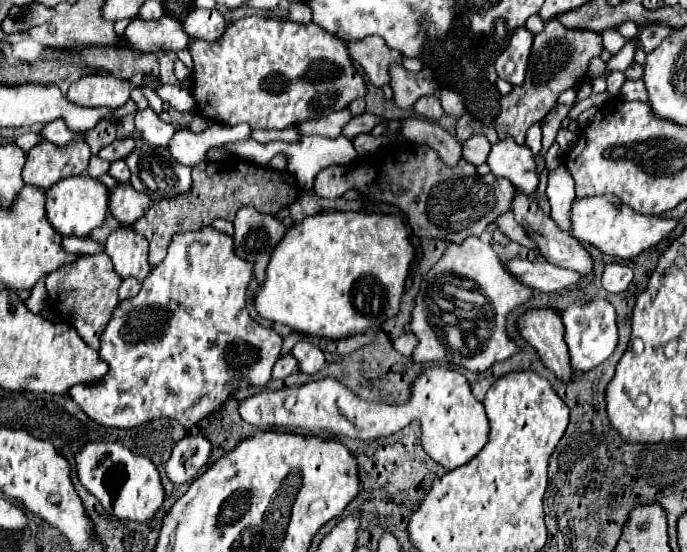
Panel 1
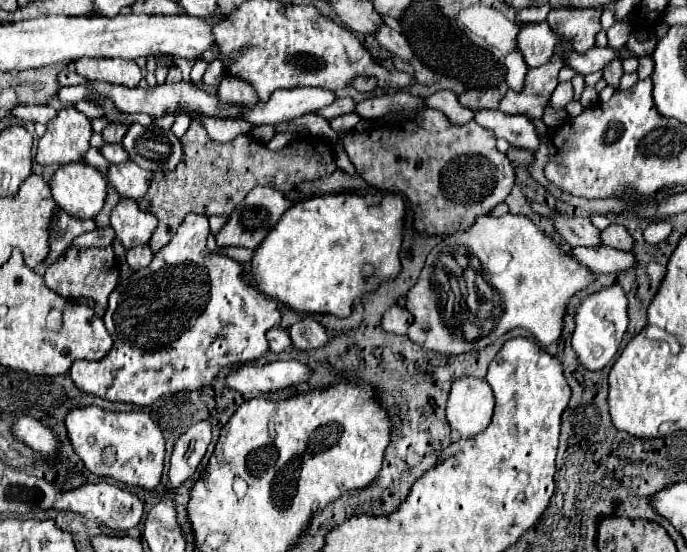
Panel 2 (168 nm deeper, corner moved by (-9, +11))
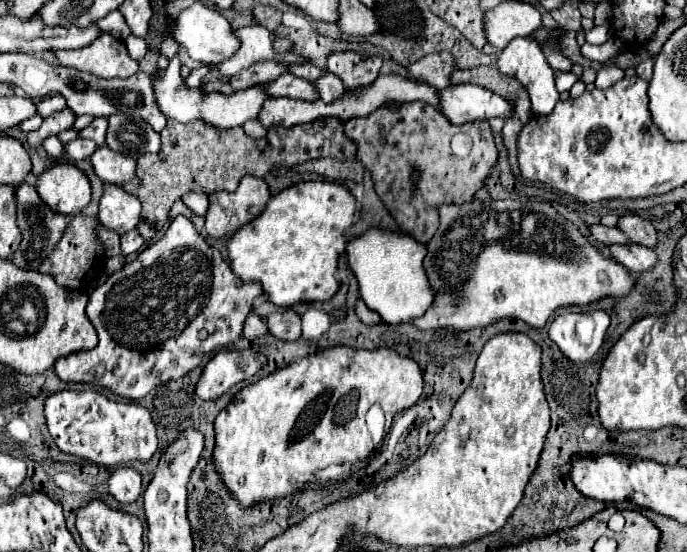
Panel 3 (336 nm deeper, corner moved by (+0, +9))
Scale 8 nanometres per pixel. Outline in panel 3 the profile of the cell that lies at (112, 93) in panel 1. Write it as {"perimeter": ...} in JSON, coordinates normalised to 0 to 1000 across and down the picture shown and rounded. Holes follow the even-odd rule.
{"perimeter":[[[157,58],[146,76],[134,76],[134,83],[122,91],[87,91],[82,105],[90,120],[131,130],[146,141],[186,141],[201,130],[201,112],[192,109],[183,83]]]}

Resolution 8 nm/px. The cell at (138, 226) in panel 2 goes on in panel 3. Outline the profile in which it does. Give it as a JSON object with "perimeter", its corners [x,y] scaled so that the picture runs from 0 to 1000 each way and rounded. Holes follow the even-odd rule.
{"perimeter":[[[151,337],[143,399],[175,428],[195,417],[204,402],[207,373],[198,355],[183,351],[175,337]]]}

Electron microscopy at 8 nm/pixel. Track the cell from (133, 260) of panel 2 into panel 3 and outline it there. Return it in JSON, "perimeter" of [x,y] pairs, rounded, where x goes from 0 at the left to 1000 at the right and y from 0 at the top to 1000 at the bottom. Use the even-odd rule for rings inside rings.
{"perimeter":[[[192,417],[192,424],[180,424],[175,431],[175,438],[178,438],[178,464],[183,464],[183,467],[195,464],[204,453],[204,446],[210,442],[210,435],[201,424],[201,417]]]}

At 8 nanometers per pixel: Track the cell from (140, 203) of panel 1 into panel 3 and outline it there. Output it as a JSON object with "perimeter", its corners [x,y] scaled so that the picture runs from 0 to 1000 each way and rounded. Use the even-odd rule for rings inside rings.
{"perimeter":[[[146,264],[140,279],[131,286],[140,319],[151,333],[166,333],[166,337],[180,337],[183,330],[198,322],[198,290],[180,286],[180,279],[169,279],[157,272],[154,264]]]}

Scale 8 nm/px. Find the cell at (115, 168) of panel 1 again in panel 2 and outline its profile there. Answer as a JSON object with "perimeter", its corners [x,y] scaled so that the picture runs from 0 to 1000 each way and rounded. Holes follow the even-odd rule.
{"perimeter":[[[150,261],[147,264],[147,272],[144,272],[159,293],[182,293],[182,290],[188,290],[188,283],[185,283],[185,275],[179,272],[179,264],[176,261]]]}

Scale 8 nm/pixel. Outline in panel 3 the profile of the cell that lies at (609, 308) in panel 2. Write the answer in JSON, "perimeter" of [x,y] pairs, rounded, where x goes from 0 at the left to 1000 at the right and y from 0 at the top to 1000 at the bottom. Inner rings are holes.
{"perimeter":[[[815,562],[815,569],[809,569],[801,583],[798,609],[830,656],[853,659],[876,630],[885,591],[888,569],[879,562],[865,562],[856,569]]]}

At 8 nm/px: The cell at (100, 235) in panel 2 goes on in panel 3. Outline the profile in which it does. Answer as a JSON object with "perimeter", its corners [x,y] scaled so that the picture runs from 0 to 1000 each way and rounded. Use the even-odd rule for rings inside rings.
{"perimeter":[[[143,402],[143,435],[151,442],[151,453],[154,453],[154,464],[157,467],[166,467],[175,460],[175,428],[163,417],[154,417],[146,402]]]}

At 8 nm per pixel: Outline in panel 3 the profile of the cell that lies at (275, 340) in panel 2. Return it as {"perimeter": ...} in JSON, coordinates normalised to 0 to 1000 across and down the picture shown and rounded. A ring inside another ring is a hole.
{"perimeter":[[[364,569],[361,572],[361,583],[358,583],[358,594],[355,594],[355,612],[361,616],[376,616],[376,612],[384,612],[390,605],[390,591],[384,587],[384,580],[376,572],[376,569]]]}

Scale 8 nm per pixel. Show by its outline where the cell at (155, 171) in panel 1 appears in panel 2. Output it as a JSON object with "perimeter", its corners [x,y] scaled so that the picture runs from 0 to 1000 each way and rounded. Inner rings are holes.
{"perimeter":[[[191,225],[176,261],[188,275],[188,290],[214,308],[252,308],[266,283],[261,250],[231,228]]]}

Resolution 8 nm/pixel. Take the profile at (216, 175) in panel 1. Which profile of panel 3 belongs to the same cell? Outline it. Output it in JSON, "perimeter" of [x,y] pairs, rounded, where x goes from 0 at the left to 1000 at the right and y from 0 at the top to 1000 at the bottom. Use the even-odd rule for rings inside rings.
{"perimeter":[[[477,210],[477,214],[463,214],[448,225],[434,225],[425,232],[405,232],[405,236],[390,236],[390,246],[381,254],[367,254],[364,246],[355,243],[355,236],[309,236],[306,228],[291,228],[291,221],[245,221],[242,232],[233,239],[236,246],[236,272],[233,279],[218,279],[215,286],[201,286],[201,308],[198,308],[198,330],[186,330],[180,344],[192,355],[198,355],[207,366],[207,399],[201,409],[201,420],[210,435],[221,435],[236,409],[245,399],[245,388],[253,373],[256,362],[262,362],[274,348],[297,348],[297,351],[311,351],[311,348],[341,348],[355,319],[373,319],[384,322],[399,297],[410,297],[413,304],[428,304],[434,297],[443,297],[448,290],[463,290],[463,286],[486,286],[486,290],[512,290],[518,264],[501,250],[501,225],[498,217]]]}

